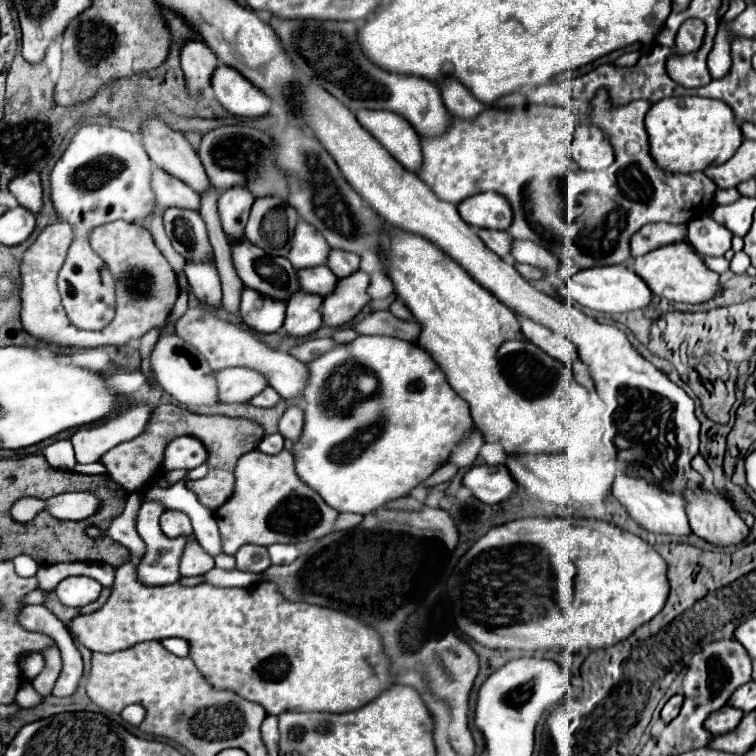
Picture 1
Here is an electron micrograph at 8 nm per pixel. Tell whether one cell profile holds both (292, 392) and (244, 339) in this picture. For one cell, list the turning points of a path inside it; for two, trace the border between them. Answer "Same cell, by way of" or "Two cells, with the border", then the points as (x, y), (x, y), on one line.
Same cell, by way of (292, 379)

